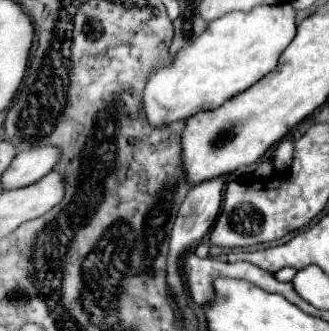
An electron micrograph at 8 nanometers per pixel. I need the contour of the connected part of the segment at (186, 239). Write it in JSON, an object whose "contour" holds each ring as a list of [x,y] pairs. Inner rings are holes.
{"contour":[[[220,176],[220,178],[210,178],[208,182],[200,182],[196,186],[192,186],[192,190],[188,192],[186,200],[182,202],[174,228],[172,228],[172,236],[170,236],[170,254],[168,254],[168,290],[174,298],[178,298],[184,292],[184,282],[180,276],[180,258],[184,256],[186,250],[194,248],[204,234],[212,228],[218,212],[220,212],[220,200],[222,200],[222,188],[228,182],[230,176]]]}

